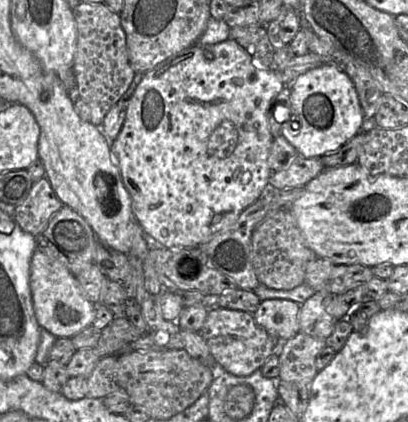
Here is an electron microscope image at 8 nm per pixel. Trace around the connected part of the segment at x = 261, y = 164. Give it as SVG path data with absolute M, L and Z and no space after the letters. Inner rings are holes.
M229 39L212 45L196 44L176 58L167 60L143 75L128 101L125 122L117 138L110 143L110 149L120 169L123 183L131 196L135 218L153 243L168 249L200 247L216 233L232 225L246 207L264 195L269 187L269 178L272 174L268 156L273 136L267 123L267 110L275 101L276 96L286 87L288 88L277 73L257 67L251 56L235 41Z

